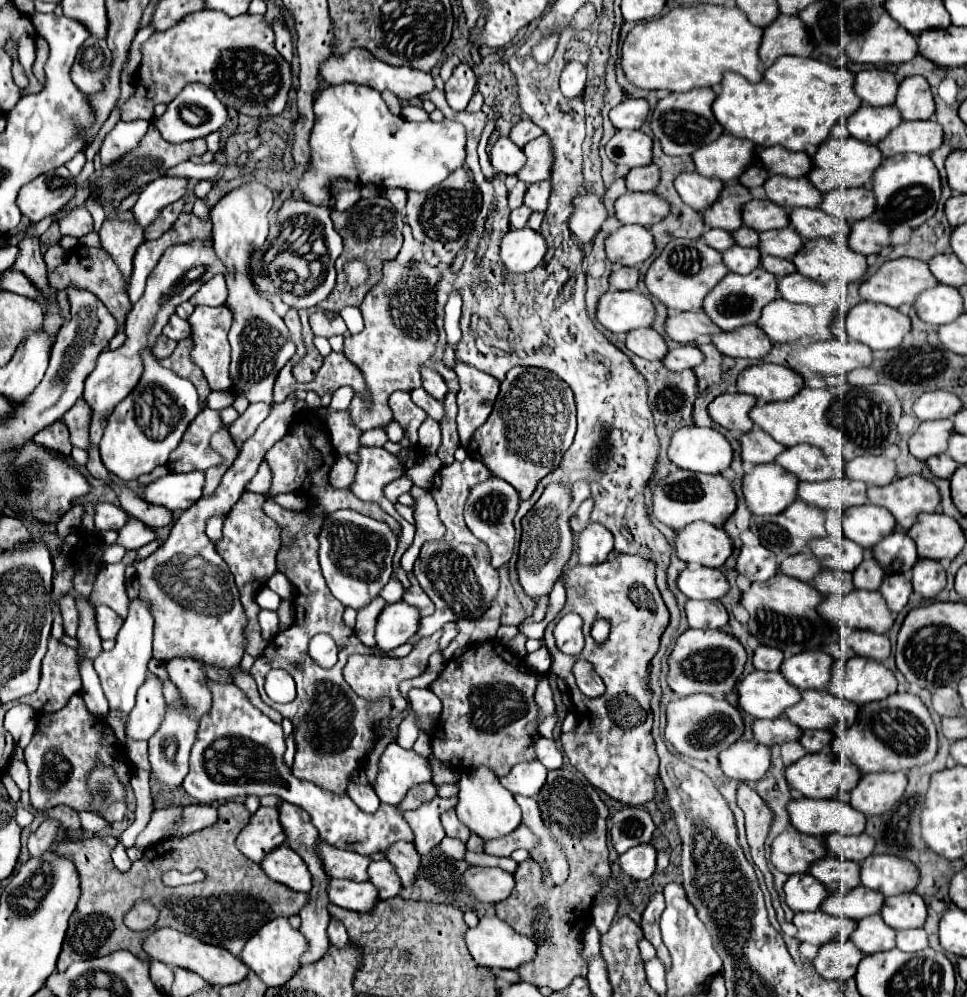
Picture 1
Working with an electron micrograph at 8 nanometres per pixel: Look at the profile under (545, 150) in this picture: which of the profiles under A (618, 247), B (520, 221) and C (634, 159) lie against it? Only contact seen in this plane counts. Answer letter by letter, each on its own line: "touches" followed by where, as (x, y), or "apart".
A: apart
B: apart
C: apart

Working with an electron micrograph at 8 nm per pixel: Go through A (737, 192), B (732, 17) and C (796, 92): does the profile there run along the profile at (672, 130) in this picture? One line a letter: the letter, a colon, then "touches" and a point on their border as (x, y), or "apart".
A: apart
B: touches (691, 89)
C: touches (715, 116)

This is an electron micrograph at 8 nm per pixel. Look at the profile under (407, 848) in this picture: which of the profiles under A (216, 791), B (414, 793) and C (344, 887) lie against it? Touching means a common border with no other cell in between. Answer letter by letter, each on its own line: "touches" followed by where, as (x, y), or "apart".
A: touches (398, 841)
B: apart
C: apart

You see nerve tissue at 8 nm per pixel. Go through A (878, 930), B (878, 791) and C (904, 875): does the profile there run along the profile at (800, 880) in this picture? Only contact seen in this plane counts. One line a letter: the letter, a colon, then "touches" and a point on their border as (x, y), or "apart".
A: apart
B: apart
C: apart

